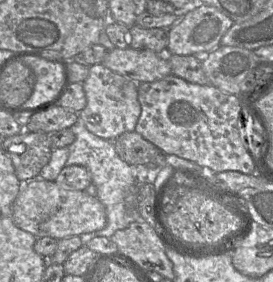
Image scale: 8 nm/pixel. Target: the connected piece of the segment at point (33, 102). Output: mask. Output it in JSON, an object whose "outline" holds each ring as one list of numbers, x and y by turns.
{"outline":[[27,55,21,60,35,74,35,87,30,98,19,108,38,111,49,105,63,88,62,68,59,64]]}

